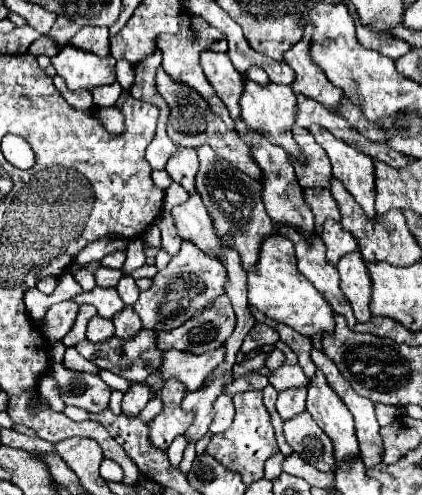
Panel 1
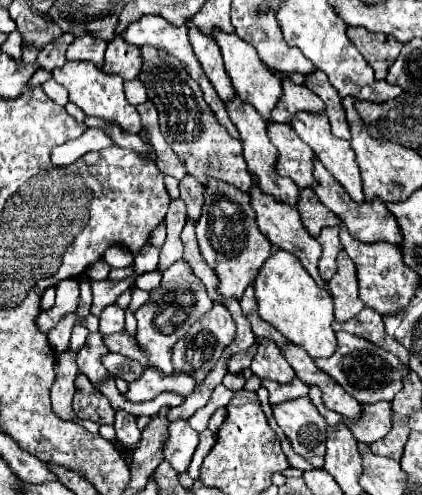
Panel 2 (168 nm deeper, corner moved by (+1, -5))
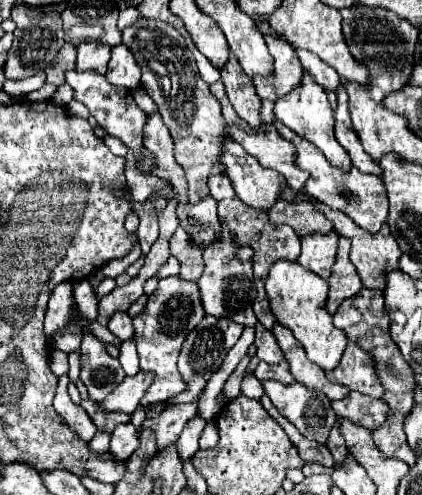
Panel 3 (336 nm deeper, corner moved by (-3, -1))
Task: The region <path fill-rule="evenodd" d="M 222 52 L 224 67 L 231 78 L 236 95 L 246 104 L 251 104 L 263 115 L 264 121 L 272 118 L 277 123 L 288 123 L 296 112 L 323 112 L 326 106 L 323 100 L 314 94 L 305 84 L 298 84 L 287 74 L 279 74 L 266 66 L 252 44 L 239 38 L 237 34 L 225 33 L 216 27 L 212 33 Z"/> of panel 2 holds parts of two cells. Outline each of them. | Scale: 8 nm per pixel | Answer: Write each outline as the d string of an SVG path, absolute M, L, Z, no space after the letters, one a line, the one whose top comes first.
M216 27L212 33L212 38L216 40L219 49L222 52L224 67L228 76L231 78L236 95L246 104L251 104L257 109L259 114L263 115L264 121L271 117L272 109L275 108L281 95L281 74L271 70L266 66L259 53L252 44L239 38L237 34L225 33Z
M281 74L283 95L280 96L271 117L277 123L288 123L296 112L323 112L326 106L323 100L314 94L305 84L298 84L287 74Z

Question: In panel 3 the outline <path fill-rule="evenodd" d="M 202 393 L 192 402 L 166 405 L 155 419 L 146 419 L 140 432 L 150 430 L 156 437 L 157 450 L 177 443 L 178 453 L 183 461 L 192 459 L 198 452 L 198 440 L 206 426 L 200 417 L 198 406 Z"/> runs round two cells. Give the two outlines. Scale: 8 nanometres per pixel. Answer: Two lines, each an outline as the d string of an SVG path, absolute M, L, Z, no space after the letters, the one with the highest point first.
M202 393L192 402L166 405L155 419L146 419L140 432L150 430L156 437L157 450L170 447L176 443L187 421L198 414L198 406Z
M199 413L196 416L192 416L185 424L185 428L183 428L181 435L176 441L179 456L181 456L183 461L192 459L195 452L198 452L200 449L198 440L205 426L206 420L202 419Z

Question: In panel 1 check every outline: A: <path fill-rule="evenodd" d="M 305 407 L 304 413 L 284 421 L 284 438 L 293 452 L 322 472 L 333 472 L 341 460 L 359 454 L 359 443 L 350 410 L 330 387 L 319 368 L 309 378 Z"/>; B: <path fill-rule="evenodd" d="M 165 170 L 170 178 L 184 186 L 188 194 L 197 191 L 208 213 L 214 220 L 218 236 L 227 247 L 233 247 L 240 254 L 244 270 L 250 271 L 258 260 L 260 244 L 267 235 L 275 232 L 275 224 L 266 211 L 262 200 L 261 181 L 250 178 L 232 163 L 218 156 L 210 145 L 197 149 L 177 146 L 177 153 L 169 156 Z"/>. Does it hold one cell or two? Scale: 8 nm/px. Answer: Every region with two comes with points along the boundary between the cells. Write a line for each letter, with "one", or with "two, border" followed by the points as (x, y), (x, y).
A: two, border (307, 410), (317, 426), (331, 440), (334, 458), (337, 462)
B: two, border (196, 149), (198, 159), (198, 167), (194, 178), (194, 188), (196, 190)

